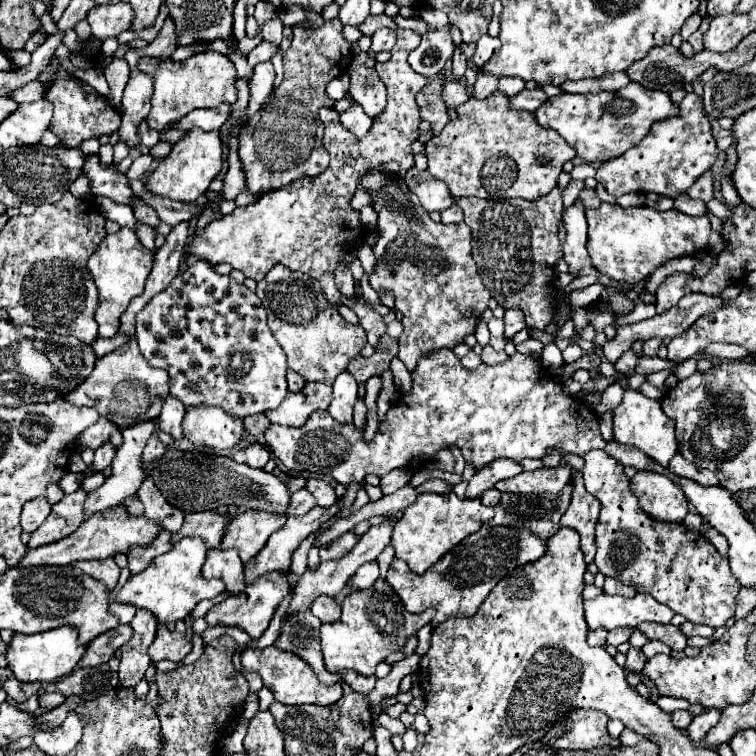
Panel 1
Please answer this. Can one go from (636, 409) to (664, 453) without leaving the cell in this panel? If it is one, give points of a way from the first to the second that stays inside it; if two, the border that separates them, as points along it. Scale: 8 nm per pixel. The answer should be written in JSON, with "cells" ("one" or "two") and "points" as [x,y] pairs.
{"cells":"one","points":[[652,433]]}

